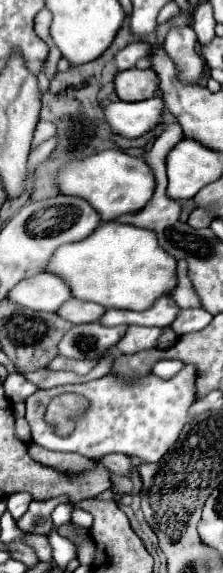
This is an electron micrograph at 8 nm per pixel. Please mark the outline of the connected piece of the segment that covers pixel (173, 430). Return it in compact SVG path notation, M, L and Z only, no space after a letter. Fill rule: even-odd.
M184 366L178 376L172 380L162 380L154 374L126 382L122 378L112 378L112 374L98 380L72 386L56 386L50 390L36 390L26 400L26 420L32 428L32 442L56 452L78 452L90 460L112 452L124 452L126 456L142 458L144 462L158 462L168 448L178 440L182 426L186 424L188 408L194 402L196 370L194 366ZM62 392L76 392L90 400L88 412L78 420L76 430L62 438L56 434L54 426L44 420L46 406L52 396Z

